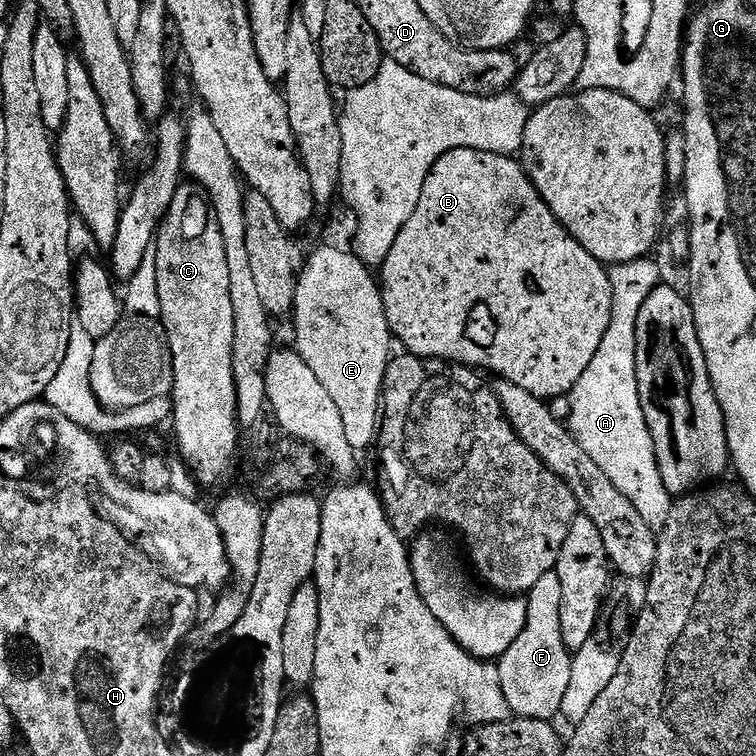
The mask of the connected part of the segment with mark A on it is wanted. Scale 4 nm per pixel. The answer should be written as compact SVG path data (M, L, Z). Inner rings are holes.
M652 258L614 264L608 268L610 290L614 306L610 310L610 326L606 326L606 338L598 346L598 354L586 366L582 378L572 387L568 401L567 427L572 437L598 462L606 478L630 498L634 510L642 514L646 526L654 530L666 526L674 498L662 482L662 470L658 470L658 458L654 450L654 438L650 438L650 426L646 426L646 414L640 405L638 374L636 373L636 327L638 310L642 302L662 283L660 268Z

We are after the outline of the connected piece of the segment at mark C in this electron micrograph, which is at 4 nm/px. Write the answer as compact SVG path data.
M195 182L181 183L179 190L174 194L174 202L170 202L168 212L160 224L160 231L156 234L154 243L157 246L157 280L158 297L161 303L159 321L168 335L168 349L172 355L174 366L174 382L172 383L172 417L171 426L176 427L176 444L180 447L179 455L188 465L192 476L201 489L208 490L215 484L220 484L232 472L232 463L236 460L236 447L242 444L242 425L236 419L236 387L234 386L234 302L230 302L230 270L226 266L226 242L222 242L222 230L218 226L218 218L212 213L212 203L208 201L208 193L201 184Z

